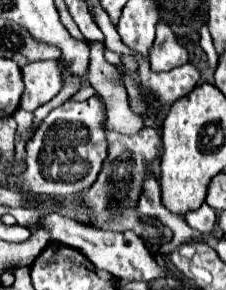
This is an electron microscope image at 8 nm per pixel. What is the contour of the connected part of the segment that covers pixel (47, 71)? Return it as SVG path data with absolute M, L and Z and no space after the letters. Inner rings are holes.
M56 60L34 62L22 68L24 94L20 100L20 108L34 112L38 106L50 102L64 86L62 70Z

